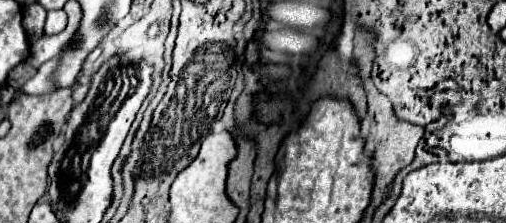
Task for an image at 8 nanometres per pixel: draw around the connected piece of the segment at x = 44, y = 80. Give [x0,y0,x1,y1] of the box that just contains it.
[17,57,59,95]

